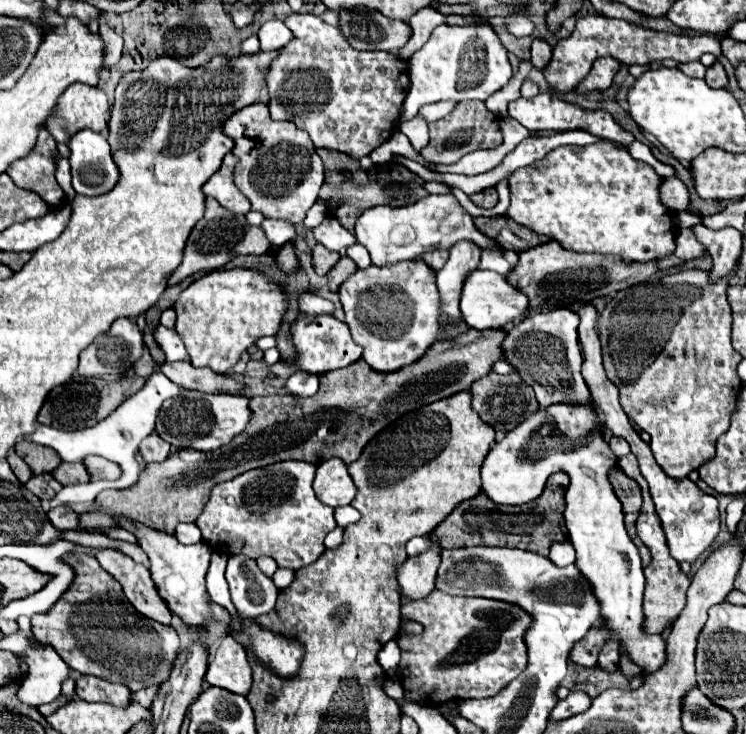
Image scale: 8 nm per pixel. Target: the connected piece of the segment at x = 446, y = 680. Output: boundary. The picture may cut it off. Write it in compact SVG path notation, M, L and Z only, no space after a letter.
M434 591L428 601L404 601L400 607L400 621L416 621L424 627L422 633L410 633L400 629L396 643L402 651L398 663L398 679L404 689L404 701L420 705L438 705L462 699L486 699L504 689L512 679L516 679L526 669L526 645L524 631L530 625L528 613L520 607L494 599L480 597L452 597L442 591Z

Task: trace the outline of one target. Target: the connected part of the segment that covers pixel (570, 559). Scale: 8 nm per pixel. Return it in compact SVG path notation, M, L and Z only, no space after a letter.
M564 539L564 541L552 543L548 557L558 567L566 567L566 565L574 563L574 547L572 547L572 541L570 539Z

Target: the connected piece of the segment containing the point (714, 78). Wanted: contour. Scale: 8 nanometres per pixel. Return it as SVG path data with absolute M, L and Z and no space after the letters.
M716 61L712 67L708 67L704 81L712 89L720 89L720 87L726 87L728 85L728 75L726 75L726 71L724 71L724 67L722 67L720 61Z

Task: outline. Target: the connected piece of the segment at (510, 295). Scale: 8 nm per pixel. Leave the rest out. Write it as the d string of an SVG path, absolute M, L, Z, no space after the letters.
M472 271L462 289L460 299L460 311L468 327L484 331L484 329L504 329L508 323L524 317L528 313L528 297L518 291L514 285L508 283L508 279L494 271Z

